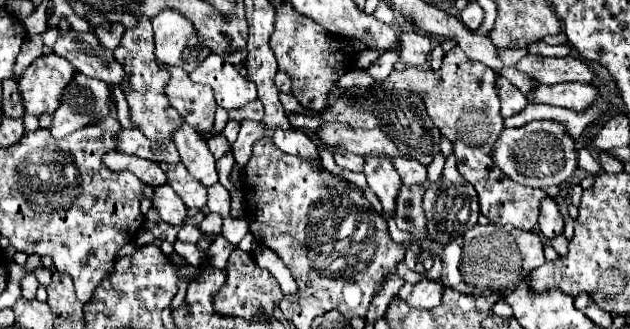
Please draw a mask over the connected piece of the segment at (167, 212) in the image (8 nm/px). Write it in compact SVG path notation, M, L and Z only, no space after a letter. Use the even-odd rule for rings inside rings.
M168 184L160 186L160 188L154 188L152 202L156 204L162 220L166 220L168 224L172 224L174 228L178 228L178 226L184 224L188 208L184 206L182 198Z

